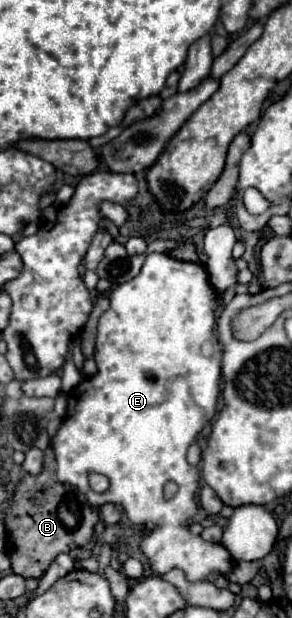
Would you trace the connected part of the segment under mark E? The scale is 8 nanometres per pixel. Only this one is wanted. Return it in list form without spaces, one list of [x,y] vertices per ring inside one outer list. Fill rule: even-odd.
[[[148,254],[140,274],[116,286],[108,298],[110,308],[98,322],[94,354],[98,372],[82,380],[68,394],[66,420],[52,438],[58,480],[76,486],[86,494],[92,506],[112,502],[126,512],[130,522],[152,524],[152,528],[156,528],[156,538],[142,538],[140,550],[148,558],[154,574],[160,576],[178,568],[190,582],[208,580],[214,572],[228,574],[234,566],[230,552],[222,544],[208,542],[188,530],[188,520],[198,512],[196,490],[200,488],[200,476],[198,468],[188,464],[186,450],[204,424],[214,418],[222,380],[222,344],[218,344],[214,336],[216,318],[212,310],[216,292],[202,264],[180,262],[168,254]],[[88,472],[104,474],[110,480],[110,488],[102,494],[90,490]],[[170,480],[178,484],[178,492],[166,500],[164,484]]]

